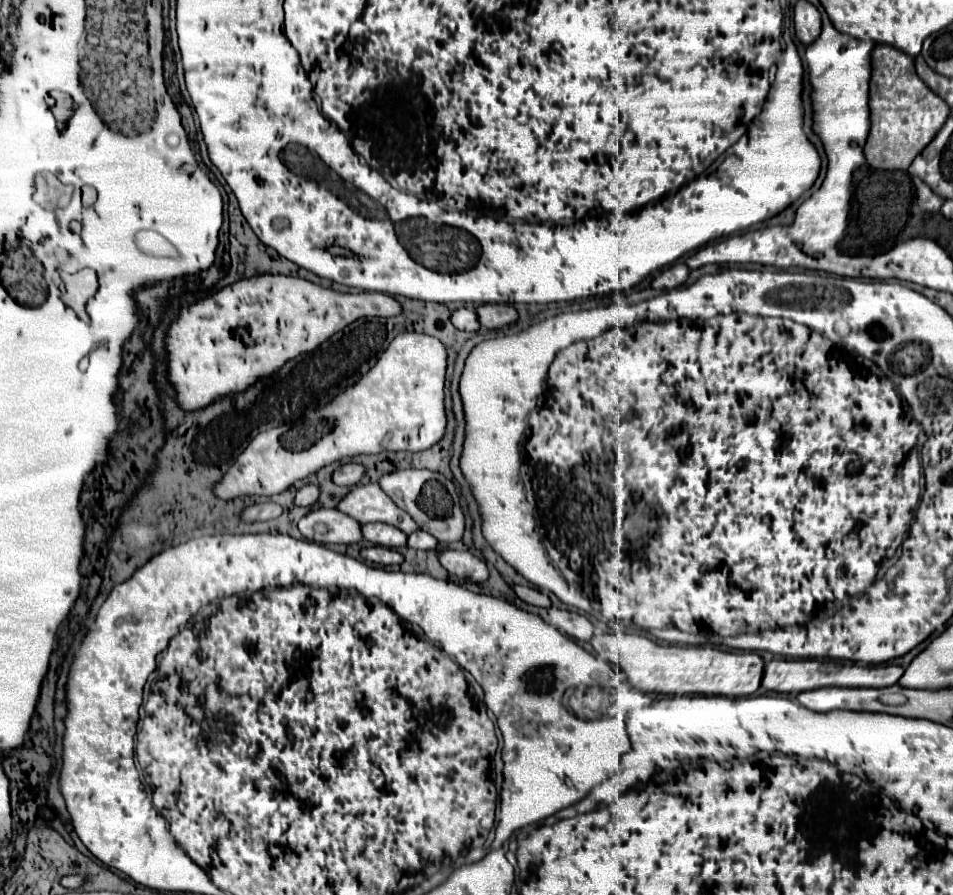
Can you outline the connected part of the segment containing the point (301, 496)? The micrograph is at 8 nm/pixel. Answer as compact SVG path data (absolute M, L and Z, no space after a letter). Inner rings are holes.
M304 485L302 489L298 489L294 503L296 505L314 505L318 501L318 487L316 485Z

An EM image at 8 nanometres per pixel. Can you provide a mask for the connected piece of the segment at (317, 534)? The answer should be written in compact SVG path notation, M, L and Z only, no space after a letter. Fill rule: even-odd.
M316 509L298 521L300 533L314 543L334 543L352 545L362 541L362 531L358 521L338 513L336 509Z

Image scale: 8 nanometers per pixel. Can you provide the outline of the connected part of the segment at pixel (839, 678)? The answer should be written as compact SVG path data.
M774 659L764 665L762 675L762 687L768 691L778 693L802 693L810 689L820 687L890 687L898 683L904 669L898 665L880 665L880 667L866 667L866 665L854 665L854 663L838 663L838 661L786 661L786 659Z

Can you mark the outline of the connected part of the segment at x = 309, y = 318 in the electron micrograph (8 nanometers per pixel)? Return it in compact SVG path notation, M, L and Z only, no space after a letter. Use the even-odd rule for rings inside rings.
M262 273L250 279L240 279L220 291L202 297L200 301L180 307L176 319L170 323L170 329L164 335L164 349L166 349L166 363L168 373L166 379L176 391L176 403L182 411L204 409L210 401L218 401L218 397L228 397L228 393L242 393L260 381L262 377L270 377L282 367L286 361L310 353L328 341L334 333L344 329L346 325L354 323L360 317L394 317L402 311L400 303L384 293L340 293L326 289L322 285L314 285L306 279L280 275L280 273ZM246 327L252 333L252 341L244 343L238 329Z

